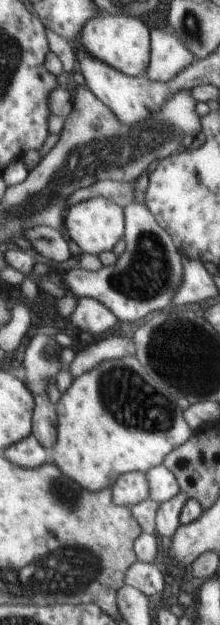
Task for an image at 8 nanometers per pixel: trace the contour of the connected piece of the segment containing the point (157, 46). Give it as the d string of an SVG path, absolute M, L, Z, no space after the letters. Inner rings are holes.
M165 29L151 31L151 58L145 77L155 82L167 82L192 65L196 58L173 34Z

